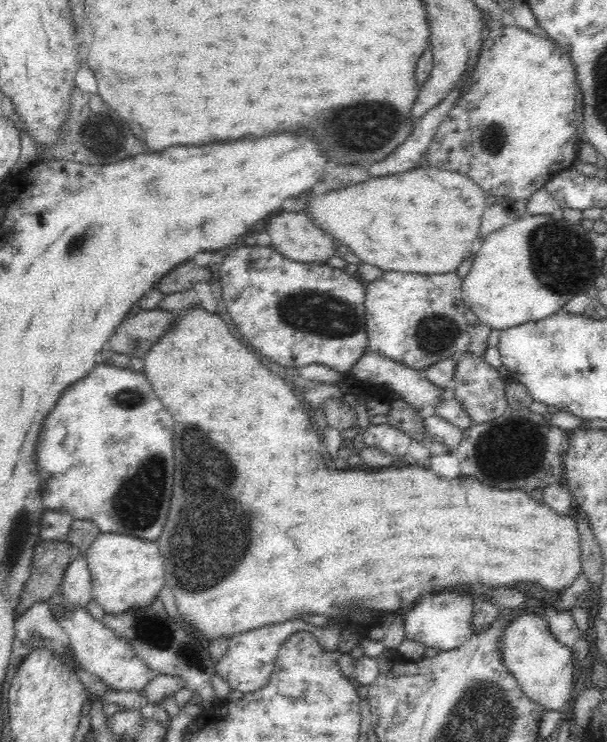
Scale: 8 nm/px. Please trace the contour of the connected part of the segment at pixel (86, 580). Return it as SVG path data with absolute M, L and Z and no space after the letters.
M84 554L73 555L60 586L63 602L71 608L87 607L93 598L91 572Z

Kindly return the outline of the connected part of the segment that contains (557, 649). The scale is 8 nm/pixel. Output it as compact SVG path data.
M520 614L506 622L498 649L502 663L514 675L526 697L541 704L545 710L559 710L570 700L574 682L574 655L572 649L562 646L554 638L544 617L536 614Z

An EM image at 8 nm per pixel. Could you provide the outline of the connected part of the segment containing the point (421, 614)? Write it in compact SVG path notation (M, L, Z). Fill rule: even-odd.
M461 589L441 590L442 594L432 594L428 598L419 598L405 613L404 635L430 648L449 651L458 648L472 633L473 598Z

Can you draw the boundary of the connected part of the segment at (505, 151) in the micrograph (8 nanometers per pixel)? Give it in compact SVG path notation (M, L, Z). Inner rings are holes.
M516 24L490 29L482 40L482 54L468 84L440 123L425 154L427 164L471 178L487 196L526 201L554 174L576 163L574 112L578 87L571 57L548 36L536 35Z

